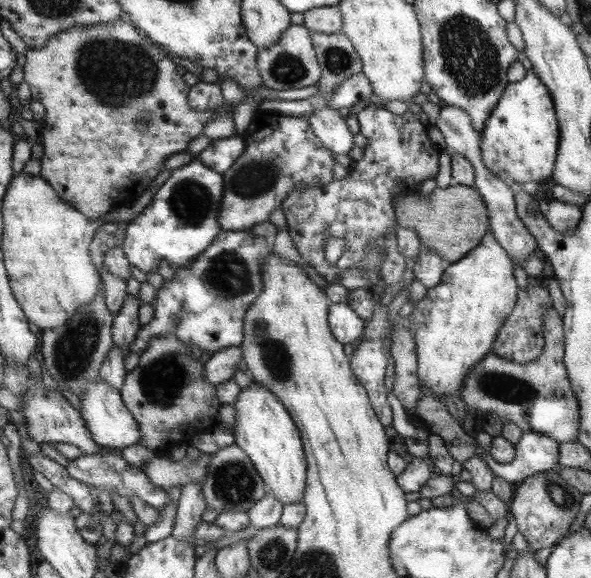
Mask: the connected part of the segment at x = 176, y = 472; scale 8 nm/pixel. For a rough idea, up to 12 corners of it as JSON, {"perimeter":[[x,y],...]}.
{"perimeter":[[164,454],[140,469],[152,486],[202,484],[212,455],[174,462]]}

